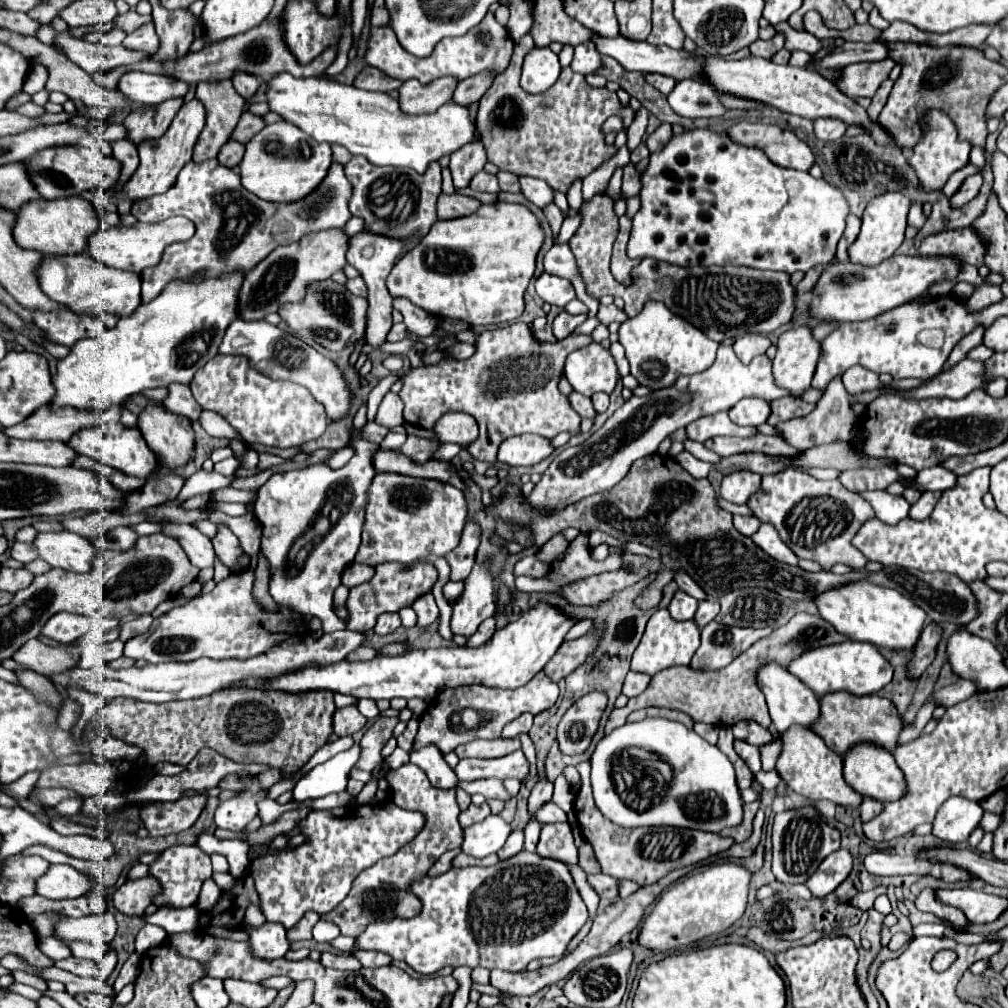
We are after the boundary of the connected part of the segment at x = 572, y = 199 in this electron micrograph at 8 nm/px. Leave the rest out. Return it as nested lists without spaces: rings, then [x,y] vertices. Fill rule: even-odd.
[[[581,180],[575,181],[572,184],[570,189],[568,190],[568,193],[566,194],[566,197],[567,197],[569,206],[574,210],[579,211],[583,203]]]

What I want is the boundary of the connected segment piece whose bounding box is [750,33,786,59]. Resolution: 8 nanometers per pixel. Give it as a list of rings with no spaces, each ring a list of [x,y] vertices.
[[[776,33],[770,41],[762,41],[762,39],[758,39],[758,41],[754,41],[752,45],[750,45],[750,53],[752,55],[758,55],[758,57],[764,57],[764,59],[770,59],[774,53],[778,53],[782,47],[784,47],[784,35],[782,33]]]

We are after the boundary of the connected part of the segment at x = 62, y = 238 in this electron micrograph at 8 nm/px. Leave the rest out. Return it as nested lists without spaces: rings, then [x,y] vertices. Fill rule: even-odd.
[[[82,197],[60,199],[36,199],[22,205],[16,211],[16,223],[12,227],[14,241],[24,249],[38,249],[44,255],[76,255],[86,253],[86,237],[98,231],[102,225],[94,205]]]

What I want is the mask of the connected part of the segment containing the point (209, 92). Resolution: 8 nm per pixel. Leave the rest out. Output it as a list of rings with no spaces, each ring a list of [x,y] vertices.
[[[222,81],[222,85],[198,85],[196,99],[206,109],[206,125],[194,147],[194,161],[200,163],[214,159],[230,139],[230,133],[244,113],[246,101],[242,101],[230,81]]]

